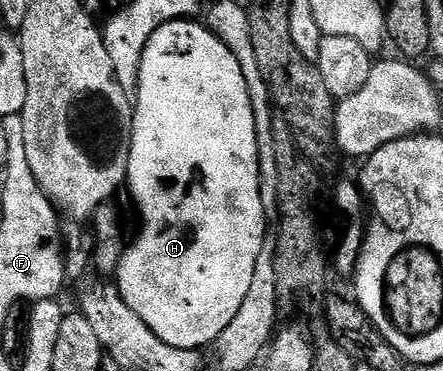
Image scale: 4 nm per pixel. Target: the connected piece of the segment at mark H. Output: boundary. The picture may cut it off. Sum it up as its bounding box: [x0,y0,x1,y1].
[116,19,268,350]

